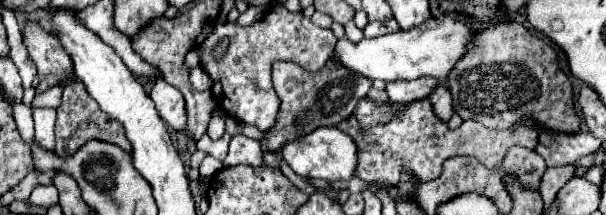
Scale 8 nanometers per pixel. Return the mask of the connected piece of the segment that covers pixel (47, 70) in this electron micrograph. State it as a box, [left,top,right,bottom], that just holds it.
[22,21,74,93]

